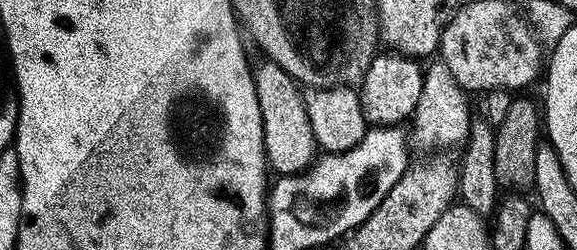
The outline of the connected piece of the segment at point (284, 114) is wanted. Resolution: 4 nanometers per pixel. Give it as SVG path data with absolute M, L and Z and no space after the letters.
M266 59L260 60L260 62L260 65L254 66L253 72L255 74L255 94L257 103L261 107L261 119L263 120L263 149L267 152L267 164L279 175L302 173L317 157L315 136L309 127L309 115L305 111L303 103L304 94L295 80L277 63Z

